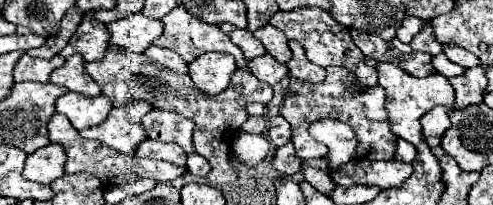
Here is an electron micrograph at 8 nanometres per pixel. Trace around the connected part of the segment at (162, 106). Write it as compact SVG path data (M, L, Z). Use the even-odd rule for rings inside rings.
M109 48L105 58L99 62L87 62L85 70L89 76L97 80L103 94L111 98L113 106L123 106L135 100L147 100L157 110L169 110L187 116L195 122L195 150L207 158L211 164L211 172L207 174L207 182L211 186L231 184L237 178L237 168L231 160L231 142L237 128L249 118L245 104L247 102L271 102L273 90L269 84L261 84L251 72L237 70L231 78L231 84L217 96L209 96L201 92L189 74L177 74L169 68L161 68L161 64L149 60L145 54L137 52L121 52Z

